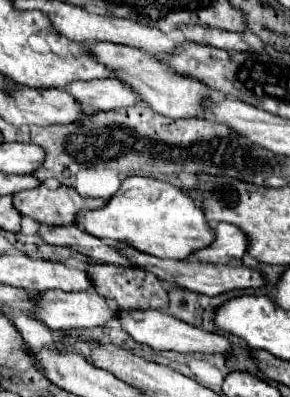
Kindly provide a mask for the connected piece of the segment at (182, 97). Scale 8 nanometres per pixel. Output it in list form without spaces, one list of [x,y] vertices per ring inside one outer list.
[[[97,41],[97,43],[87,43],[87,49],[95,61],[105,65],[109,71],[113,71],[113,77],[119,81],[131,85],[131,89],[137,93],[137,97],[149,105],[153,111],[165,115],[165,117],[197,117],[201,115],[199,109],[199,97],[207,97],[207,87],[195,79],[189,77],[177,77],[165,63],[161,63],[155,55],[143,53],[141,49],[129,47],[129,45],[119,45],[119,43],[109,43],[109,41]]]

